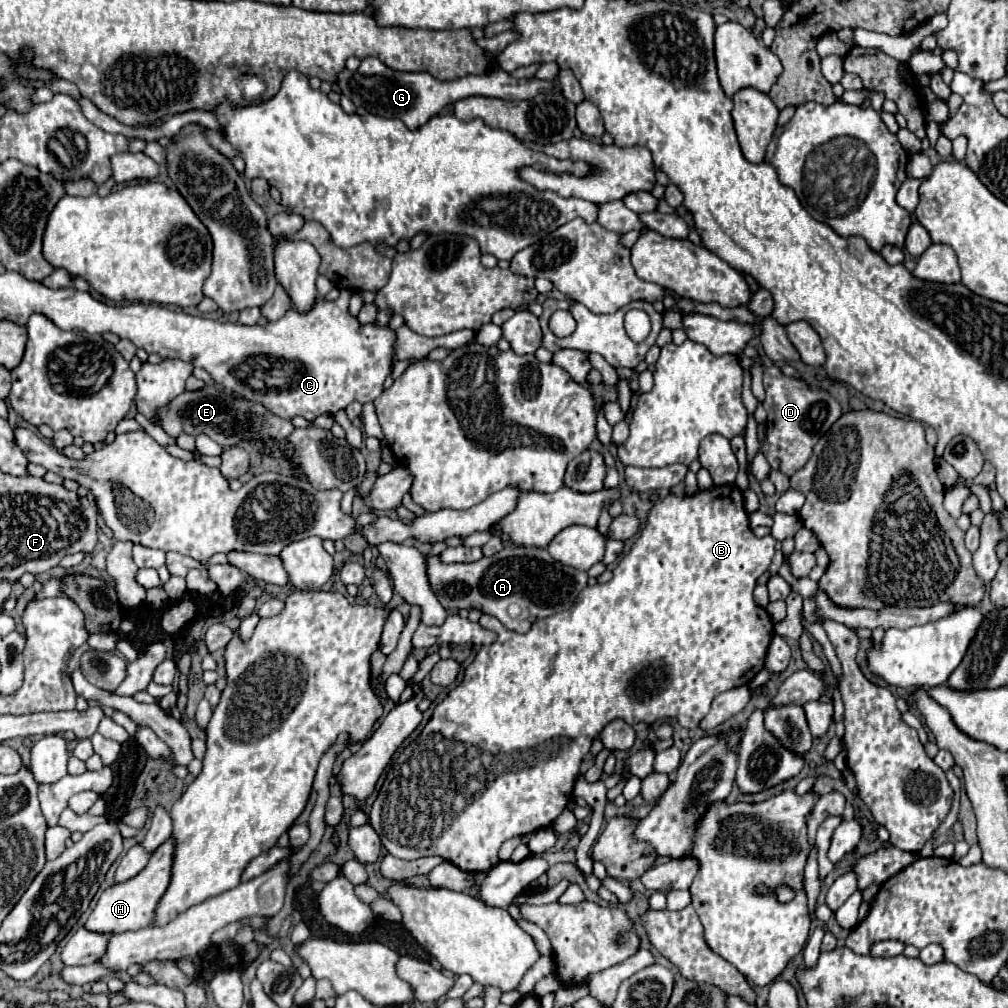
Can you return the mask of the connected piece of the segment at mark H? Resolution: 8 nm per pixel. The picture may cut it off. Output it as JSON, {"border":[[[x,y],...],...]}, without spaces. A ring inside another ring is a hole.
{"border":[[[173,839],[165,841],[165,845],[161,845],[151,855],[147,867],[141,873],[137,873],[133,879],[121,885],[113,885],[103,891],[93,913],[85,921],[85,929],[93,933],[125,933],[125,931],[149,927],[153,921],[153,909],[157,907],[157,901],[163,897],[169,885],[171,863],[173,863]]]}

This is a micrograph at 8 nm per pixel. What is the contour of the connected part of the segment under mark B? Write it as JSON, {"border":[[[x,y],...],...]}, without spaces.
{"border":[[[715,485],[713,489],[697,491],[695,495],[669,493],[651,507],[647,521],[639,531],[639,537],[633,543],[631,551],[613,569],[611,581],[597,583],[595,587],[585,587],[571,609],[537,621],[529,633],[513,633],[505,629],[495,617],[481,615],[479,625],[483,629],[495,631],[499,635],[497,641],[493,645],[483,645],[479,649],[475,661],[465,669],[463,681],[455,689],[451,689],[441,703],[435,705],[433,717],[423,727],[421,735],[415,741],[411,741],[393,761],[391,769],[387,771],[385,783],[373,803],[371,827],[377,831],[383,847],[397,859],[419,859],[439,855],[445,861],[451,861],[453,865],[469,873],[489,871],[493,865],[499,863],[497,851],[503,841],[549,827],[567,807],[573,785],[579,777],[581,761],[585,753],[589,753],[593,741],[593,737],[589,737],[587,733],[595,733],[597,737],[597,733],[601,733],[601,729],[605,727],[605,721],[613,721],[613,717],[621,717],[629,725],[641,721],[651,725],[667,717],[679,719],[679,723],[687,729],[697,729],[701,719],[709,713],[711,701],[719,693],[749,683],[765,667],[765,653],[773,637],[773,621],[765,609],[757,607],[753,591],[759,575],[763,575],[765,569],[771,565],[773,555],[775,539],[757,539],[753,535],[749,527],[749,513],[745,513],[743,491],[737,485]]]}

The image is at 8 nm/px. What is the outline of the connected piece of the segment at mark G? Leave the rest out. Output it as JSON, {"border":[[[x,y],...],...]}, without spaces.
{"border":[[[365,57],[357,71],[343,69],[339,73],[337,85],[341,87],[343,95],[347,95],[357,107],[365,107],[371,115],[385,117],[385,119],[401,119],[407,129],[415,131],[417,127],[425,125],[431,117],[443,111],[447,105],[473,97],[499,97],[499,99],[529,99],[537,93],[547,93],[555,85],[551,81],[539,79],[513,79],[503,69],[493,69],[485,75],[467,75],[455,81],[437,81],[429,73],[399,73],[383,65],[377,57]]]}

